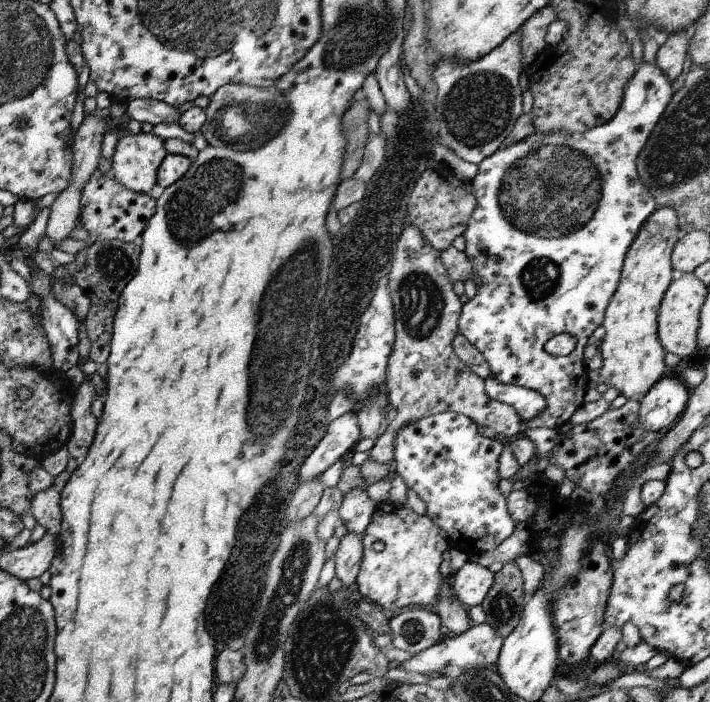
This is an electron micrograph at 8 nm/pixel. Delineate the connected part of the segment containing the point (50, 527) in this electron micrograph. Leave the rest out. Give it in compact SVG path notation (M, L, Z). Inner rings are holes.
M53 487L35 495L30 510L36 523L43 526L50 535L57 534L63 526L61 495Z

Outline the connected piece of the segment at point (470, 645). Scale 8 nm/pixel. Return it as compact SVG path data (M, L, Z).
M488 622L471 626L460 636L444 636L440 642L431 648L414 655L411 659L400 662L396 668L414 672L414 674L430 675L432 672L440 672L448 665L458 666L463 669L493 668L500 656L504 638L498 634L496 628L492 628Z

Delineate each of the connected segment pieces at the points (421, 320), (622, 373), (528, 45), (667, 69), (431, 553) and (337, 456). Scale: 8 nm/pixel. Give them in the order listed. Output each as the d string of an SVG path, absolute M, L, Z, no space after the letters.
M406 225L397 243L397 250L387 280L392 303L394 304L395 344L388 362L386 400L389 408L396 410L396 418L389 423L385 434L375 442L375 446L368 452L373 462L386 465L393 464L394 438L397 432L415 419L439 415L451 411L452 413L470 418L477 426L488 427L496 435L505 437L505 442L522 433L521 419L511 405L506 405L490 399L485 392L485 380L471 372L453 350L453 339L459 334L458 322L461 316L462 302L453 290L446 268L441 260L441 252L435 250L413 225Z
M658 208L647 222L656 224L656 232L639 231L626 252L616 293L603 319L606 336L598 353L603 364L600 369L588 372L590 389L605 384L608 388L616 388L626 399L638 402L662 379L666 370L666 353L658 337L657 315L661 301L676 276L671 266L671 255L681 237L679 217L674 209Z
M548 6L534 14L522 26L521 48L522 56L538 56L544 50L544 41L548 26L557 20L554 10Z
M680 30L666 35L660 41L660 49L656 56L656 65L665 73L672 84L684 70L684 62L688 55L687 48L691 30Z
M380 503L372 514L362 543L364 556L355 585L359 598L388 614L406 606L434 610L445 581L440 572L442 554L449 546L445 535L427 514L418 516L403 505Z
M354 410L330 422L325 436L304 460L298 472L298 486L320 477L339 460L348 459L361 440L358 418Z

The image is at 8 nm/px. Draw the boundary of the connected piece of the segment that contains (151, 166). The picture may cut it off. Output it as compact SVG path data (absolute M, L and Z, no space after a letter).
M157 131L149 134L142 132L139 134L123 133L116 144L116 152L111 159L111 174L116 181L131 189L132 192L149 194L149 191L158 183L159 168L163 165L163 161L167 159L167 155L166 140Z

